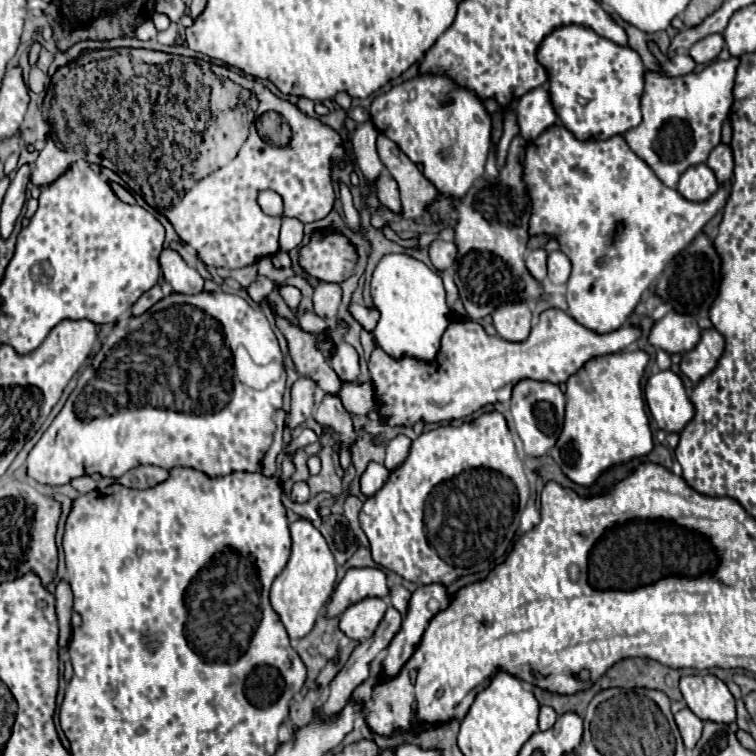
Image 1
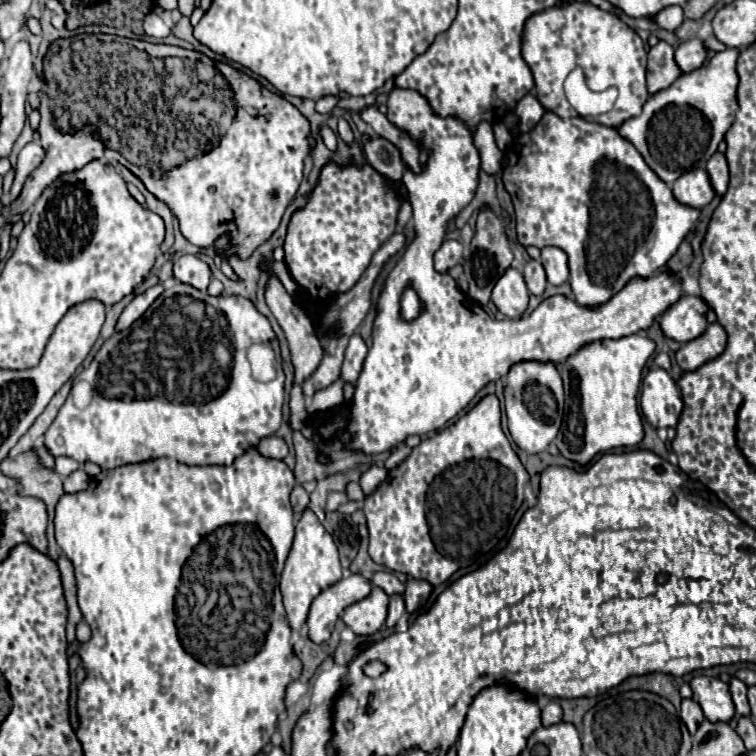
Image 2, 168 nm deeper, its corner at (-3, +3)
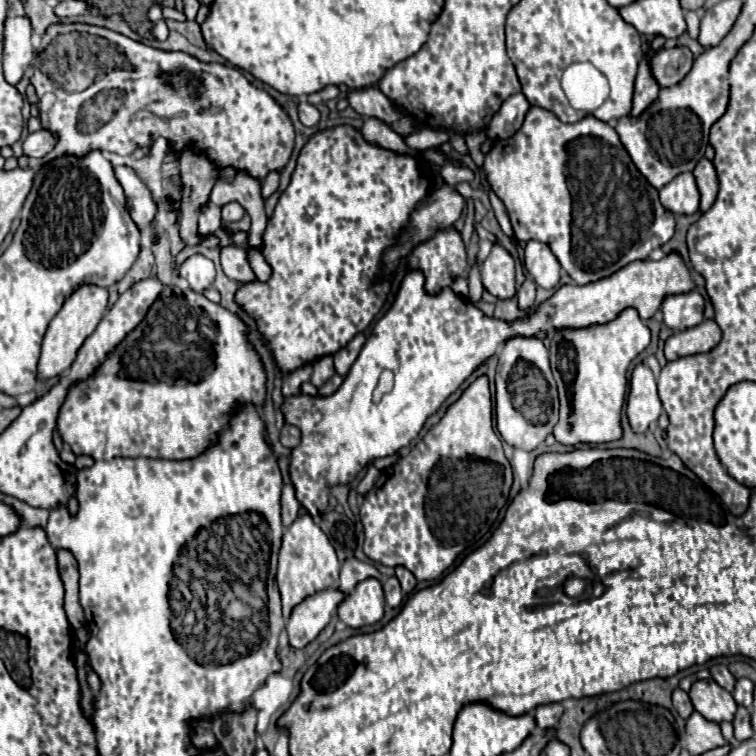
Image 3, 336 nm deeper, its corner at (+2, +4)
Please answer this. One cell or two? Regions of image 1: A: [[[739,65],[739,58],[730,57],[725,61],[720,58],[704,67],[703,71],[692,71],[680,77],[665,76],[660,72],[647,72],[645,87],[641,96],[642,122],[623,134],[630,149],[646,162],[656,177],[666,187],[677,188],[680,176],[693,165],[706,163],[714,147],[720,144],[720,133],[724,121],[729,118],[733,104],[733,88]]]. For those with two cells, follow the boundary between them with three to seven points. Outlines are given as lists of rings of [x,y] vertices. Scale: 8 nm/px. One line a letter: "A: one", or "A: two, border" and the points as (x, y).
A: one

